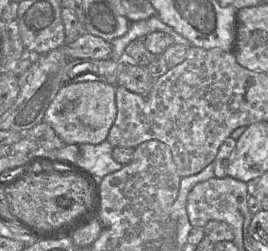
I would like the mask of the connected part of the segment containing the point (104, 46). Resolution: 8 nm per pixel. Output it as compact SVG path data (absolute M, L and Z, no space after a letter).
M83 33L65 44L65 55L68 60L105 60L110 59L111 52L111 42L90 33Z

